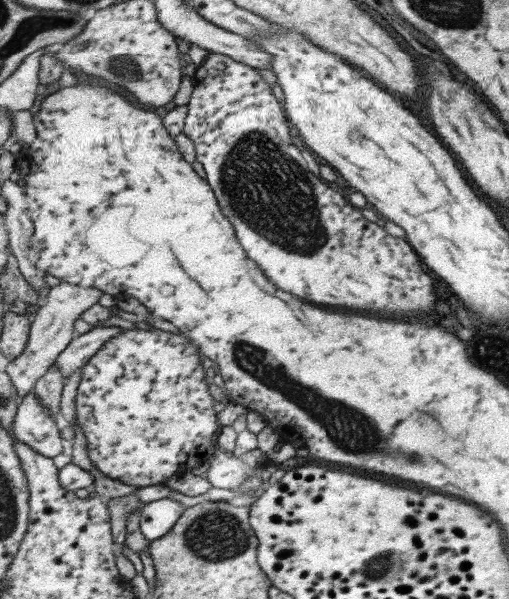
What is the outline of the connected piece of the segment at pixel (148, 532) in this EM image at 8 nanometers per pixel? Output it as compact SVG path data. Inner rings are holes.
M162 498L144 504L140 509L138 519L143 538L150 543L168 533L183 510L181 503L170 498Z

